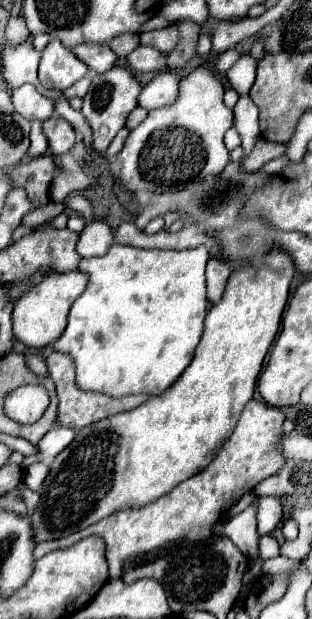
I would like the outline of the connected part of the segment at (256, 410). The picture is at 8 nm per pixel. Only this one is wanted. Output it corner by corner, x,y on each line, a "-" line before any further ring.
250,400
238,420
234,434
224,442
222,450
206,466
206,470
184,480
172,492
168,492
166,496
158,498
156,502
144,508
116,512
64,540
36,544
34,560
42,558
54,548
66,548
82,540
84,536
96,534
96,536
102,536
108,544
110,578
120,578
124,562
134,556
140,556
144,552
150,552
154,548
160,548
168,542
176,542
182,538
186,540
210,538
214,524
226,514
226,510
232,504
236,504
246,492
252,492
254,486
262,482
266,476
274,476
284,468
284,454
280,450
280,440
284,436
282,432
284,420
286,416
280,408
268,406
266,402
260,402
260,400

